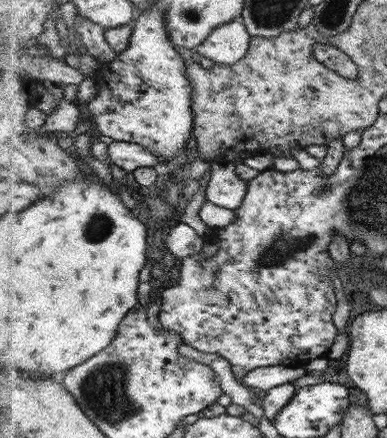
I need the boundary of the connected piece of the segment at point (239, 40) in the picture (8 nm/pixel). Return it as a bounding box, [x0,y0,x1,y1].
[196,20,252,64]

